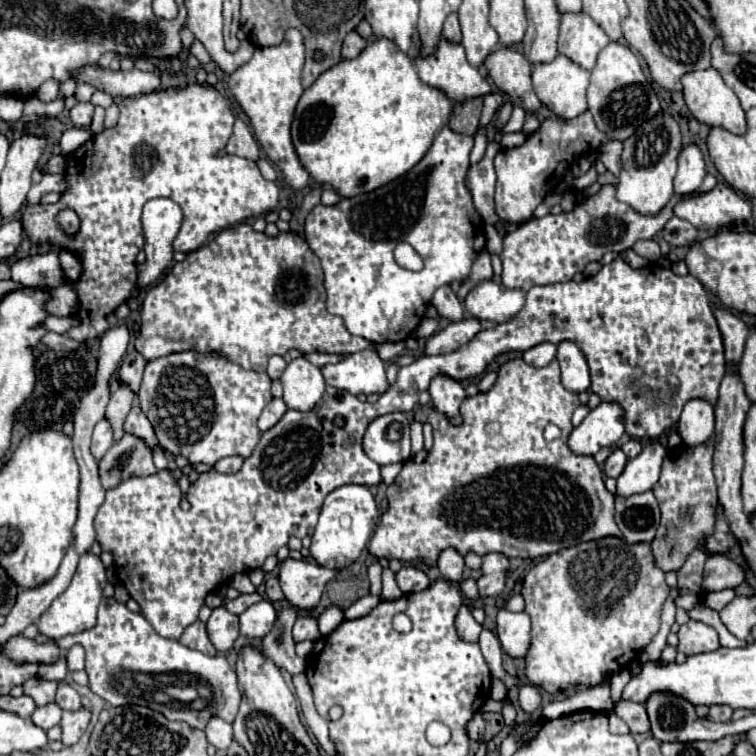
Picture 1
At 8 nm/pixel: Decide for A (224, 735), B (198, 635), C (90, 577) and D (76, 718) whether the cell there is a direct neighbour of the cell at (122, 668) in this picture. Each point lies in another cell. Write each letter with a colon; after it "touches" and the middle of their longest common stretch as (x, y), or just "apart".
A: touches (218, 717)
B: touches (196, 649)
C: touches (76, 632)
D: apart

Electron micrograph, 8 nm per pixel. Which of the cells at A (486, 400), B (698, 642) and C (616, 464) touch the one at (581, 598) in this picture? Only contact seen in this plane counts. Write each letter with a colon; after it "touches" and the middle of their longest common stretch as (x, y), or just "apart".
A: touches (577, 543)
B: apart
C: apart

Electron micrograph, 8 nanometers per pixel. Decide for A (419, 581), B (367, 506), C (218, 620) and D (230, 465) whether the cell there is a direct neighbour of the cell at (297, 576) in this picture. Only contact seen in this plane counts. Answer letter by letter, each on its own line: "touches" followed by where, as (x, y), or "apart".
A: apart
B: touches (323, 565)
C: apart
D: apart

